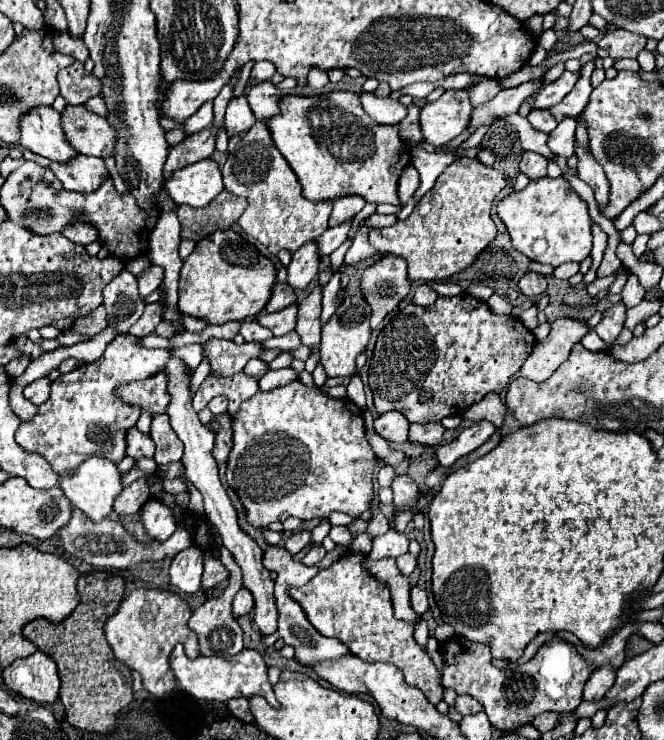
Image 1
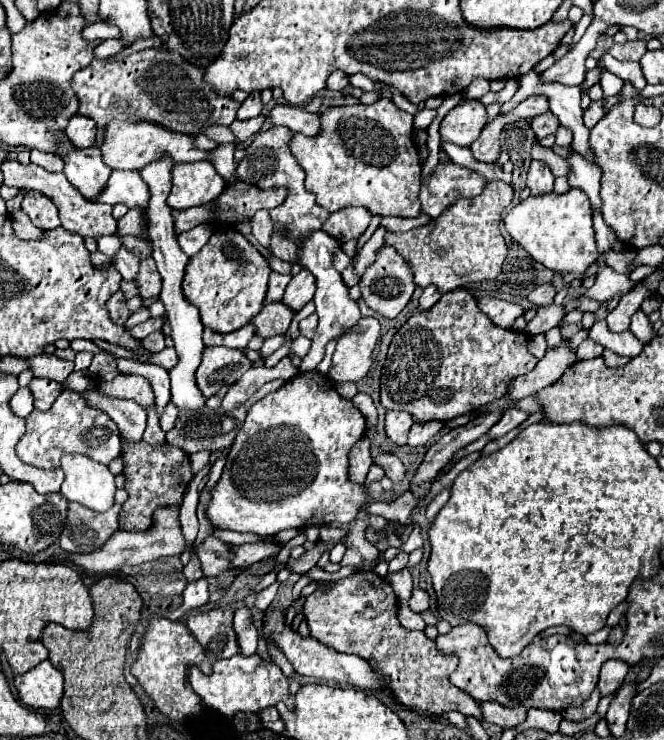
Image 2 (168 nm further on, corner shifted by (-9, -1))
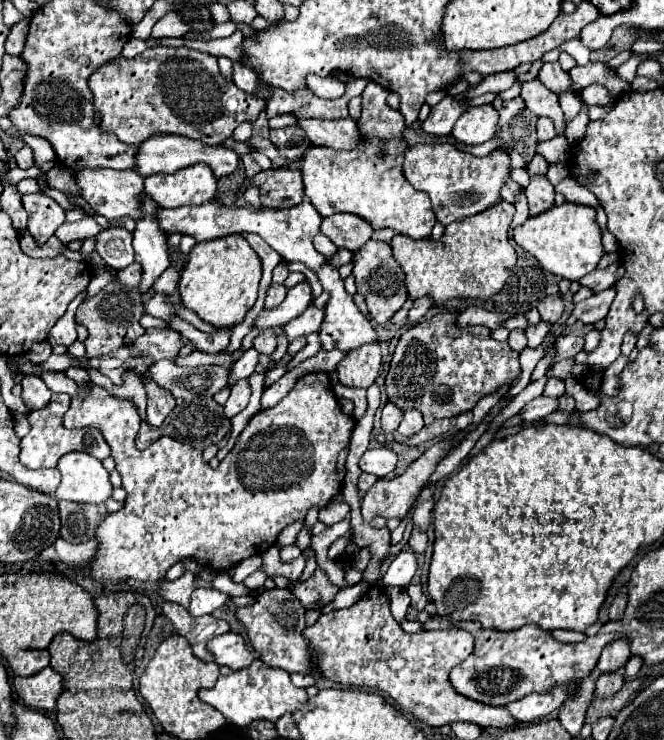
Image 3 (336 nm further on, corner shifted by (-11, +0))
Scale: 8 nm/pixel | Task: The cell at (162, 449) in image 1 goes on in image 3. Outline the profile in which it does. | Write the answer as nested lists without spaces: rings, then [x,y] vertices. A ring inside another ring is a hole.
[[[145,381],[145,389],[147,389],[147,417],[145,417],[145,421],[151,427],[159,427],[165,421],[165,417],[173,411],[175,397],[171,397],[171,393],[167,393],[165,389],[159,389],[159,385],[155,385],[153,381]]]

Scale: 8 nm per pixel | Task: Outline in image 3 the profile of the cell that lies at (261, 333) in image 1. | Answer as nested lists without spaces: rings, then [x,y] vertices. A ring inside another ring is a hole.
[[[175,317],[175,321],[171,321],[169,325],[175,325],[175,329],[179,329],[201,353],[209,353],[209,355],[219,353],[229,343],[229,331],[223,331],[223,329],[217,333],[203,333],[193,325],[189,325],[187,321],[183,321],[181,317]]]

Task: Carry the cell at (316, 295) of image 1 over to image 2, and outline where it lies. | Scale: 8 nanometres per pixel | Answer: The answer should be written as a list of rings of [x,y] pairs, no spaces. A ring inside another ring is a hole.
[[[311,314],[299,322],[299,332],[309,340],[315,336],[315,328],[317,328],[317,316],[315,314]]]

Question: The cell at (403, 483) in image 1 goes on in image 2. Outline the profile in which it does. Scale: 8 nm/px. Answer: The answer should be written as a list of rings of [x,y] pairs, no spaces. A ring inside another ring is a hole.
[[[381,454],[375,458],[375,464],[383,466],[383,470],[393,480],[393,484],[401,484],[405,480],[405,466],[395,454]]]

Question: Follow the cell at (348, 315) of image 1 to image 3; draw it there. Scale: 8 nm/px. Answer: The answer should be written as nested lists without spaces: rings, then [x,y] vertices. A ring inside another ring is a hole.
[[[363,345],[345,355],[337,365],[339,383],[345,387],[367,389],[375,383],[381,369],[381,349],[379,345]]]

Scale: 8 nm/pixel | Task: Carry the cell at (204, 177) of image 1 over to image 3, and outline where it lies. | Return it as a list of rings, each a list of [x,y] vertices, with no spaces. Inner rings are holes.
[[[191,165],[187,169],[179,169],[179,173],[171,175],[149,175],[145,177],[145,193],[159,207],[183,207],[183,205],[203,205],[203,201],[211,201],[217,191],[217,179],[207,169],[207,165]]]

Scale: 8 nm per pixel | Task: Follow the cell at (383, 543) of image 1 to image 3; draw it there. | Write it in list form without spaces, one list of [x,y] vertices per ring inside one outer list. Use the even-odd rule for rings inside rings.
[[[401,551],[389,565],[385,577],[383,577],[383,583],[385,587],[387,585],[395,585],[395,587],[409,587],[411,585],[411,579],[415,575],[415,569],[417,569],[417,561],[415,561],[415,555],[411,551]]]

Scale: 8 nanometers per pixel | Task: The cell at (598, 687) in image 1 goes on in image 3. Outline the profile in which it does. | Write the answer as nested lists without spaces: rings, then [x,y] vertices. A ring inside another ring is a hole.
[[[615,639],[615,641],[611,641],[611,643],[603,649],[603,653],[601,653],[599,661],[597,661],[597,669],[599,669],[601,673],[615,671],[615,669],[619,669],[621,665],[625,665],[625,663],[629,661],[629,657],[631,657],[629,641],[627,641],[627,639]]]

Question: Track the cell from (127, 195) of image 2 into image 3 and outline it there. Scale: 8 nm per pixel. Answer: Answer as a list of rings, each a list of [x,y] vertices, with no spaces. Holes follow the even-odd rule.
[[[143,193],[143,205],[147,205],[147,217],[137,223],[137,229],[133,233],[133,247],[135,247],[135,261],[143,269],[143,277],[139,283],[139,293],[151,293],[155,281],[159,275],[169,267],[169,247],[167,237],[159,233],[159,227],[155,221],[151,221],[151,209],[155,209],[155,203],[151,203],[151,197]]]

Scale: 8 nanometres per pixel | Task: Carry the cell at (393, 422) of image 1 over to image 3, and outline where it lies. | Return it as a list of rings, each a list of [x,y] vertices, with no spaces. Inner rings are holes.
[[[391,401],[383,407],[383,415],[381,415],[381,429],[385,433],[393,433],[399,427],[399,421],[403,419],[403,411],[399,407],[395,407]]]

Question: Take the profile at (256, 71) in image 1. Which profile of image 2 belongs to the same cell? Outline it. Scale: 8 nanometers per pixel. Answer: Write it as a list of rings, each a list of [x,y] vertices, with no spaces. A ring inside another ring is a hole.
[[[255,90],[249,94],[249,98],[241,104],[239,112],[237,112],[237,118],[239,120],[245,120],[245,118],[253,118],[253,116],[259,116],[263,110],[263,102],[261,102],[261,90]]]

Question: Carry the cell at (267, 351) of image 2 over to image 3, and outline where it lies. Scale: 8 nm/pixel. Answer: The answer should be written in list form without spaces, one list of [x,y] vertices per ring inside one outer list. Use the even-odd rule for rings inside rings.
[[[255,349],[245,351],[245,353],[235,361],[235,365],[231,367],[231,371],[229,371],[229,379],[227,379],[227,385],[231,387],[231,385],[235,385],[239,379],[247,379],[247,377],[255,371],[257,357],[259,357],[259,353],[257,353]]]

